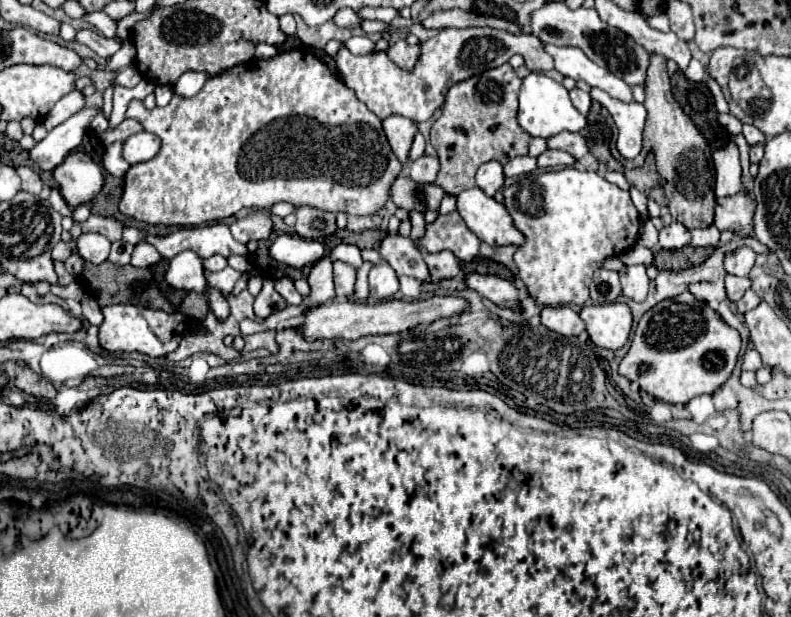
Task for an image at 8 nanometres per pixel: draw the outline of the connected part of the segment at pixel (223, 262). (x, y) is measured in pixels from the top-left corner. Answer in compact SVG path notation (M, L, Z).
M211 255L211 257L207 257L207 259L203 261L203 267L205 267L207 271L211 271L211 273L217 273L217 271L221 271L221 269L227 267L227 259L221 257L221 255Z

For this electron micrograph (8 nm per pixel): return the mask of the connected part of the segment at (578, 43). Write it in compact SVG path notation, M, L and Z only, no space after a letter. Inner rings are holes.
M549 1L531 15L531 33L537 35L543 43L581 47L591 61L609 69L613 75L621 77L627 85L631 85L631 87L645 85L651 55L639 43L635 43L631 37L627 37L623 31L601 21L597 17L595 9L579 7L579 9L571 11L565 3Z

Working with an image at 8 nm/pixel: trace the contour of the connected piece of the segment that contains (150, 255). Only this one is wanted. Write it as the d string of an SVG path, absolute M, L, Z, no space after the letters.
M139 243L139 245L135 245L133 257L131 257L131 265L133 265L133 267L151 267L151 265L155 265L159 259L161 259L161 255L157 253L155 247L151 247L151 245L147 245L147 243Z

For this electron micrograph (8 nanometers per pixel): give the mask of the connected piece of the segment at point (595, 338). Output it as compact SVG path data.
M625 303L609 305L585 305L579 311L587 325L589 339L603 349L617 351L629 341L631 333L631 311Z

